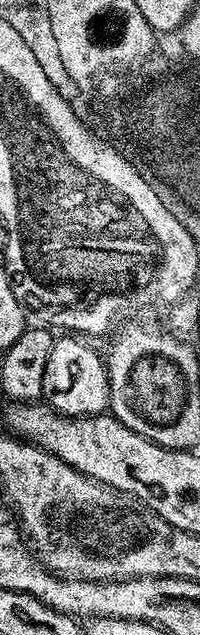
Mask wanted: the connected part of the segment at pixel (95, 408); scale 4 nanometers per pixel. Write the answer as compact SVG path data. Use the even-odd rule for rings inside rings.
M61 337L54 338L53 348L51 349L51 357L47 357L47 369L43 373L43 389L41 390L41 399L44 400L48 406L52 407L53 410L57 411L60 415L68 415L70 417L75 415L99 415L102 414L109 406L109 378L105 372L105 360L100 354L96 355L91 348L88 347L85 342L77 337L65 337L69 339L61 339Z

